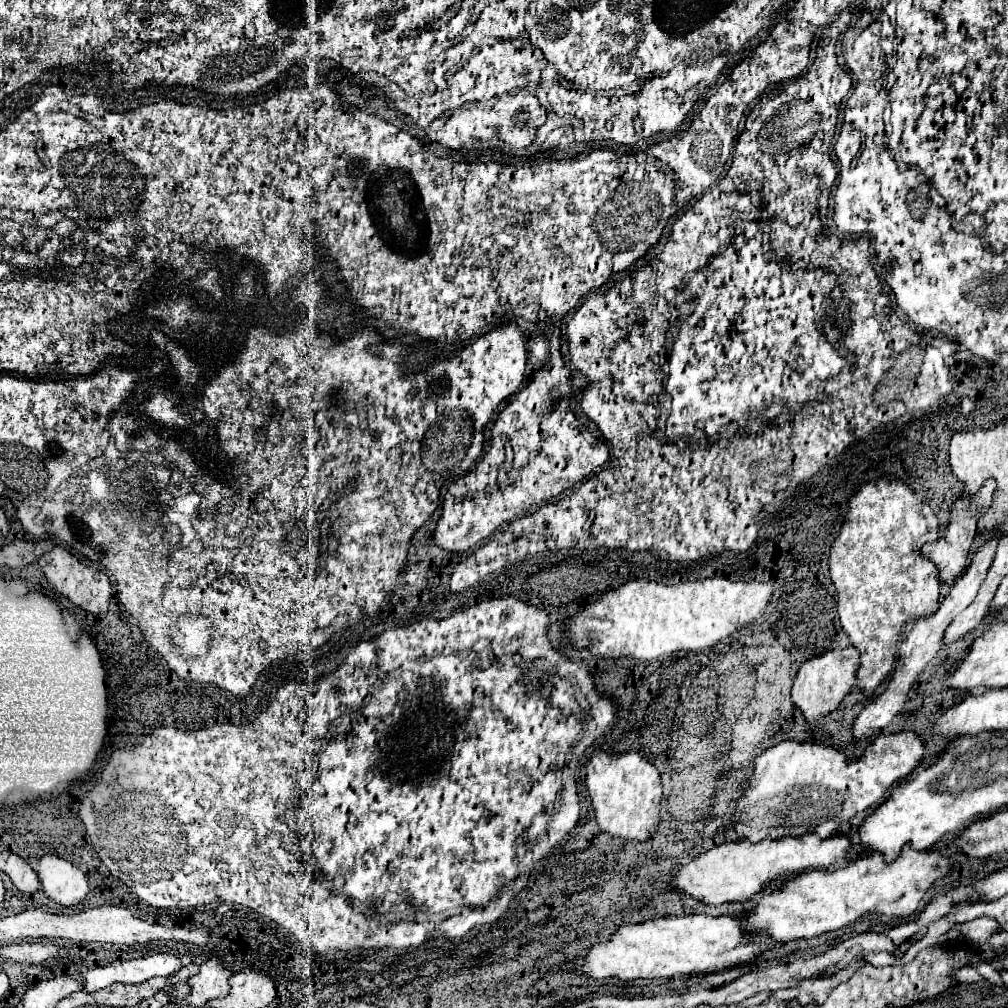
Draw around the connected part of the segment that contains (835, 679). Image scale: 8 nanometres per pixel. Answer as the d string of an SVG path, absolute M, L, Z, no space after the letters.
M844 648L844 650L828 650L808 662L804 662L794 678L792 686L792 702L798 710L802 710L804 718L808 722L820 722L826 718L826 712L840 708L842 700L850 692L850 688L856 684L856 674L860 666L860 654L856 648Z

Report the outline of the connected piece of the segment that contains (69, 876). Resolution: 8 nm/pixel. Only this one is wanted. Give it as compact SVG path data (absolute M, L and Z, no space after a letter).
M54 854L42 856L38 878L46 896L62 906L80 904L88 894L88 876L68 860Z

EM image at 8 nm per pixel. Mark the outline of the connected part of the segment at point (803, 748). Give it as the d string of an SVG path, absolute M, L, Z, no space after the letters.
M912 730L878 736L872 746L868 746L866 752L856 760L846 758L842 752L830 746L784 740L756 758L752 778L748 780L746 790L736 806L736 832L740 838L748 838L750 842L762 842L764 838L774 840L790 834L802 836L806 832L814 832L820 838L830 838L838 826L850 822L850 818L854 818L856 814L880 804L886 790L912 774L912 770L924 760L924 752L926 744Z

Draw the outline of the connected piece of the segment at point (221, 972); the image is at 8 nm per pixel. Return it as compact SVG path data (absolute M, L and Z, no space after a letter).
M210 958L196 976L188 978L190 994L186 996L184 1002L190 1006L204 1006L210 1000L226 996L230 992L228 978L230 978L230 972L222 968L216 958Z

